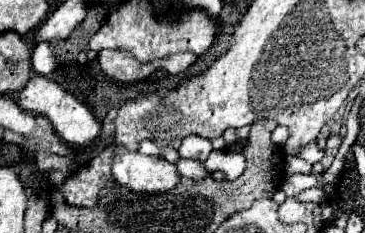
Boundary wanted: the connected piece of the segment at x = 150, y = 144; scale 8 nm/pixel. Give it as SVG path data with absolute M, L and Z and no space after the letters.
M142 141L138 153L142 153L142 155L152 155L152 157L158 157L158 159L164 159L164 155L162 155L158 143L154 143L154 141Z

